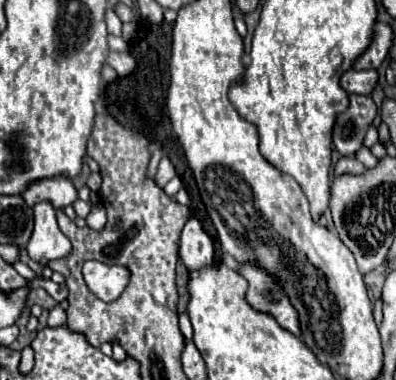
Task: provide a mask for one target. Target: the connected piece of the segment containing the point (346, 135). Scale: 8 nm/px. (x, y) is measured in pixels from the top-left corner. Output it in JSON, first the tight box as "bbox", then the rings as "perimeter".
{"bbox":[333,95,377,155],"perimeter":[[[349,95],[349,109],[337,117],[333,145],[341,155],[355,155],[363,147],[363,137],[377,115],[377,105],[367,95]]]}

